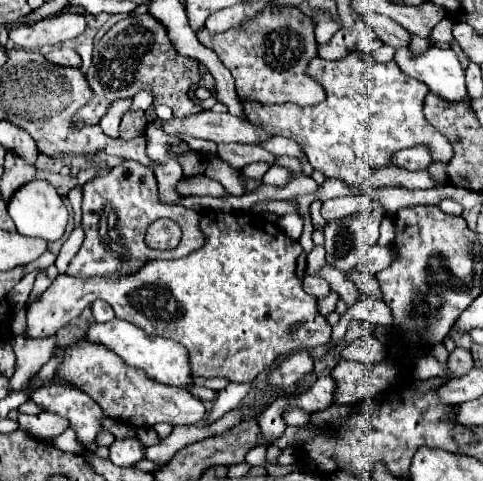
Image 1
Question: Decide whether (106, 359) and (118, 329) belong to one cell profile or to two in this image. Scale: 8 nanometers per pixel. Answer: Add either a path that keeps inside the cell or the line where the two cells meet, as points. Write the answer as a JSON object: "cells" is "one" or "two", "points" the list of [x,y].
{"cells":"two","points":[[74,345],[78,345],[80,342],[101,344],[108,348],[108,350],[115,352],[126,366],[141,370],[148,378],[156,382]]}

